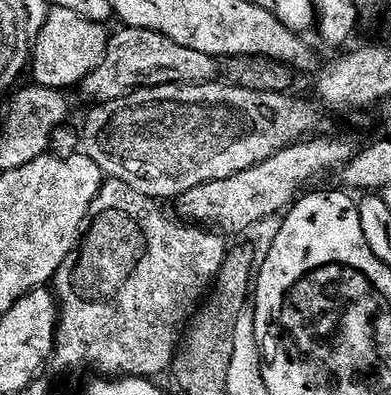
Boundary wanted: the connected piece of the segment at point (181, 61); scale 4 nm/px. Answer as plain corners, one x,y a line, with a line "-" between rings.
125,26
119,27
119,29
118,33
115,31
111,35
102,65
96,70
92,70
92,74
88,74
88,78
83,80
80,85
81,91
86,91
87,98
94,100
90,102
107,104
116,98
124,98
128,94
137,92
139,88
159,88
165,84
204,84
215,79
214,65
216,65
216,60
213,56
180,46
179,43
165,37
164,34
152,30

